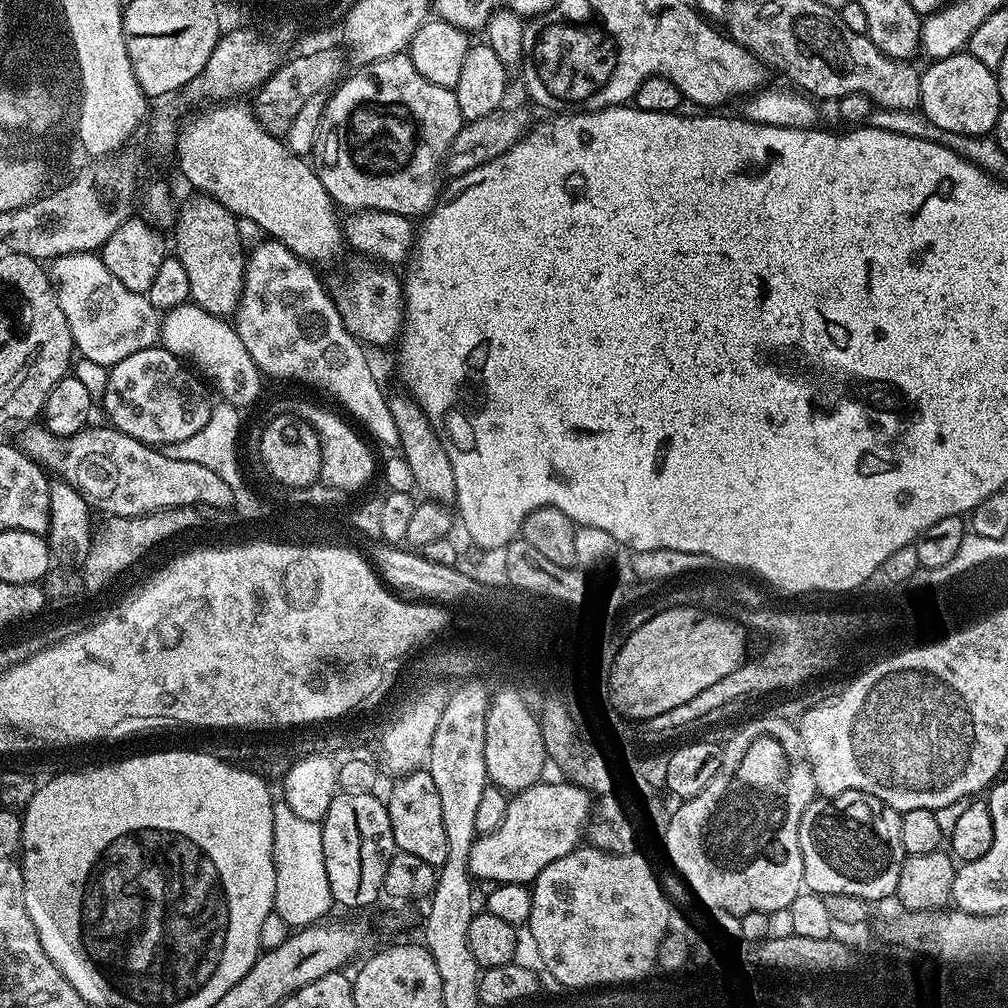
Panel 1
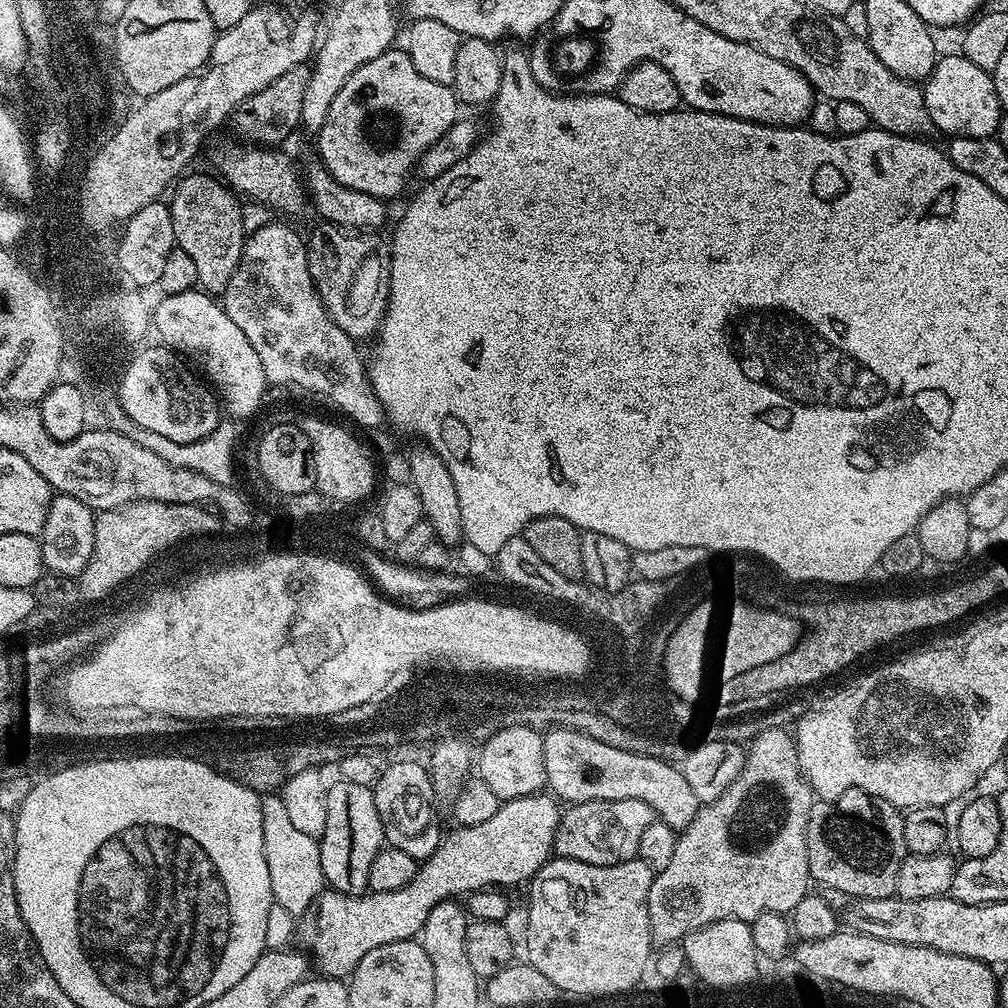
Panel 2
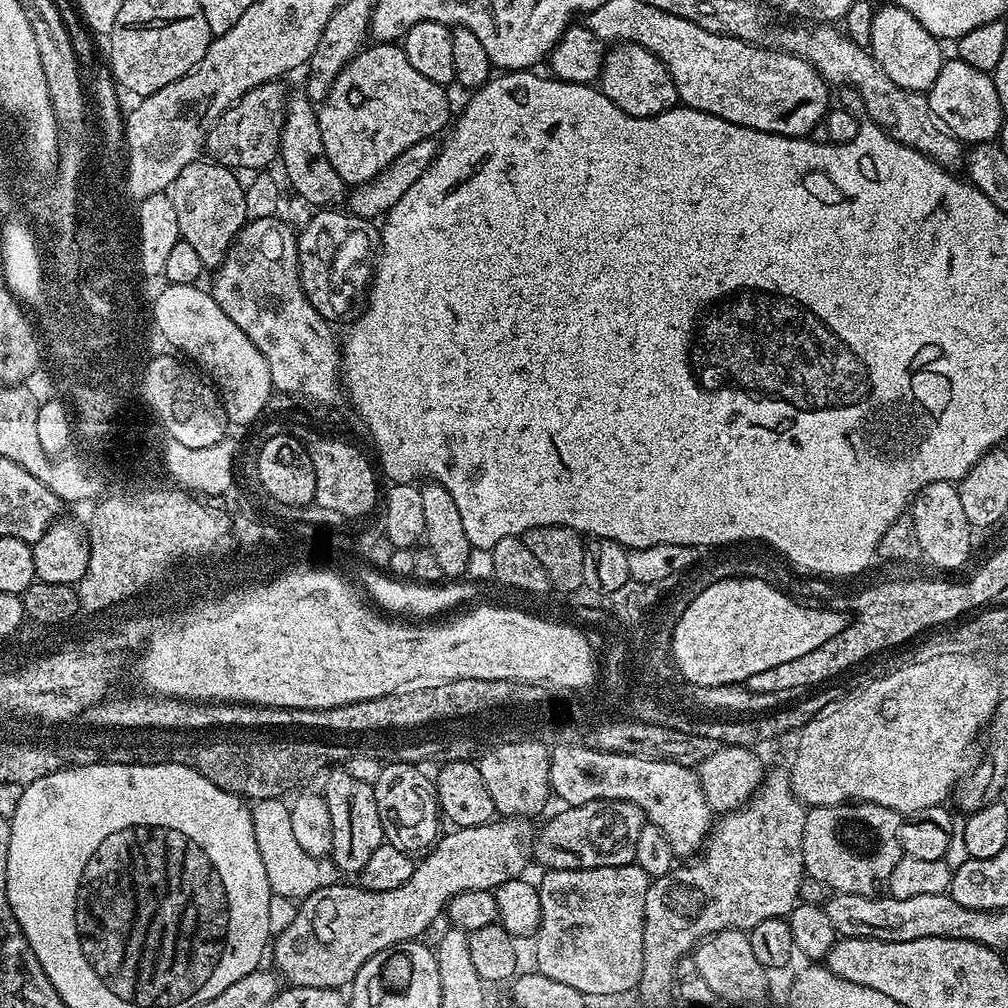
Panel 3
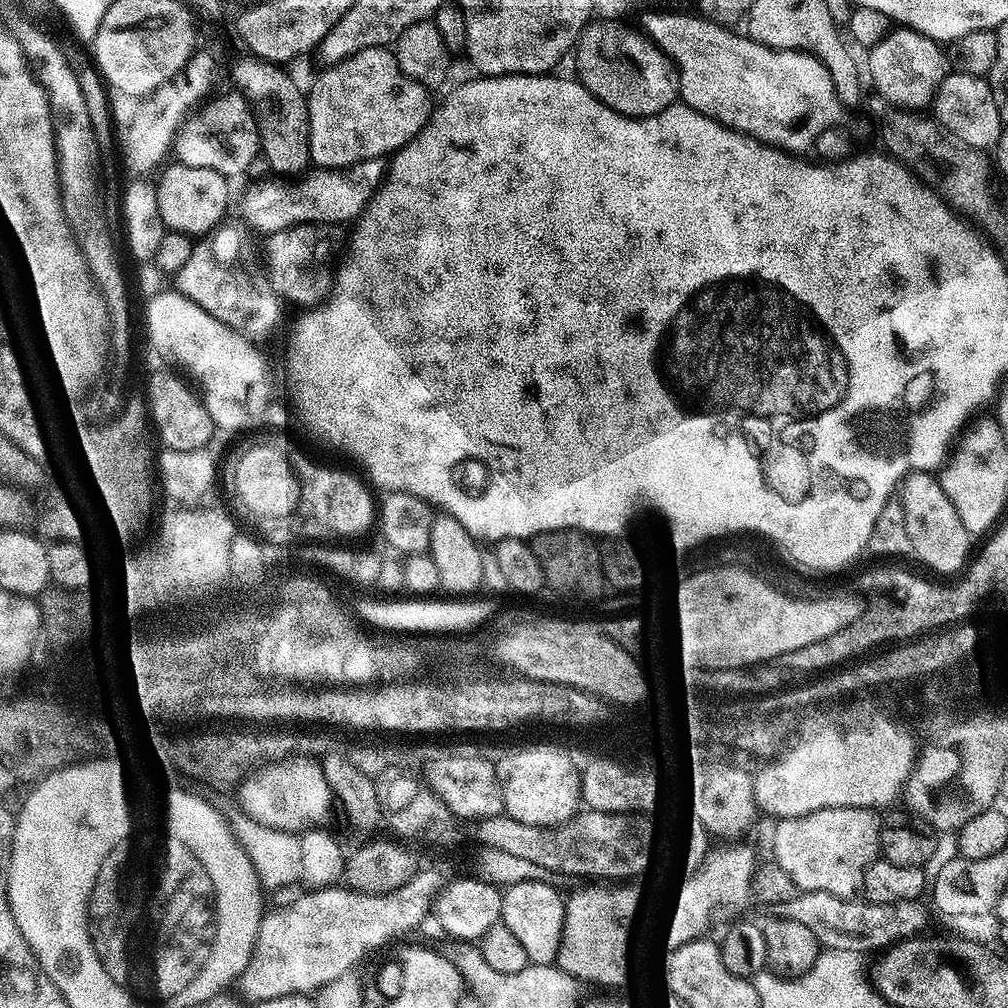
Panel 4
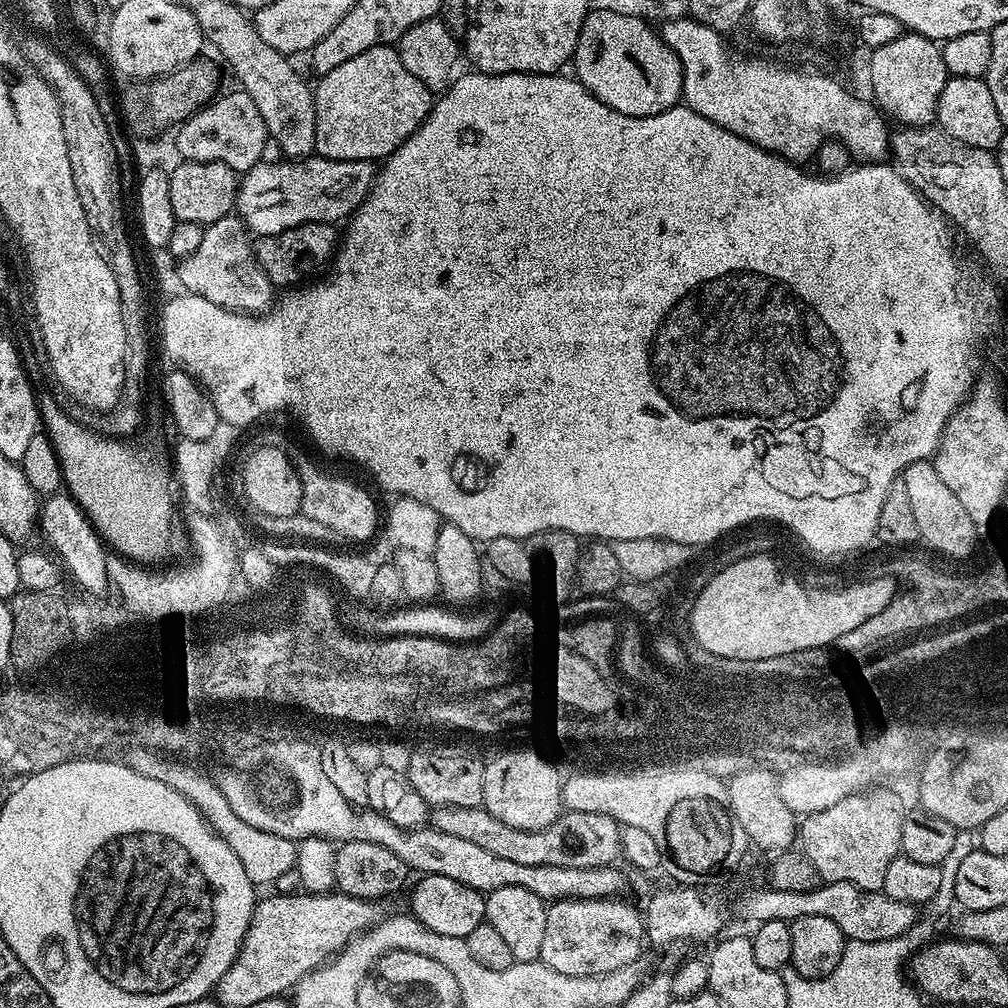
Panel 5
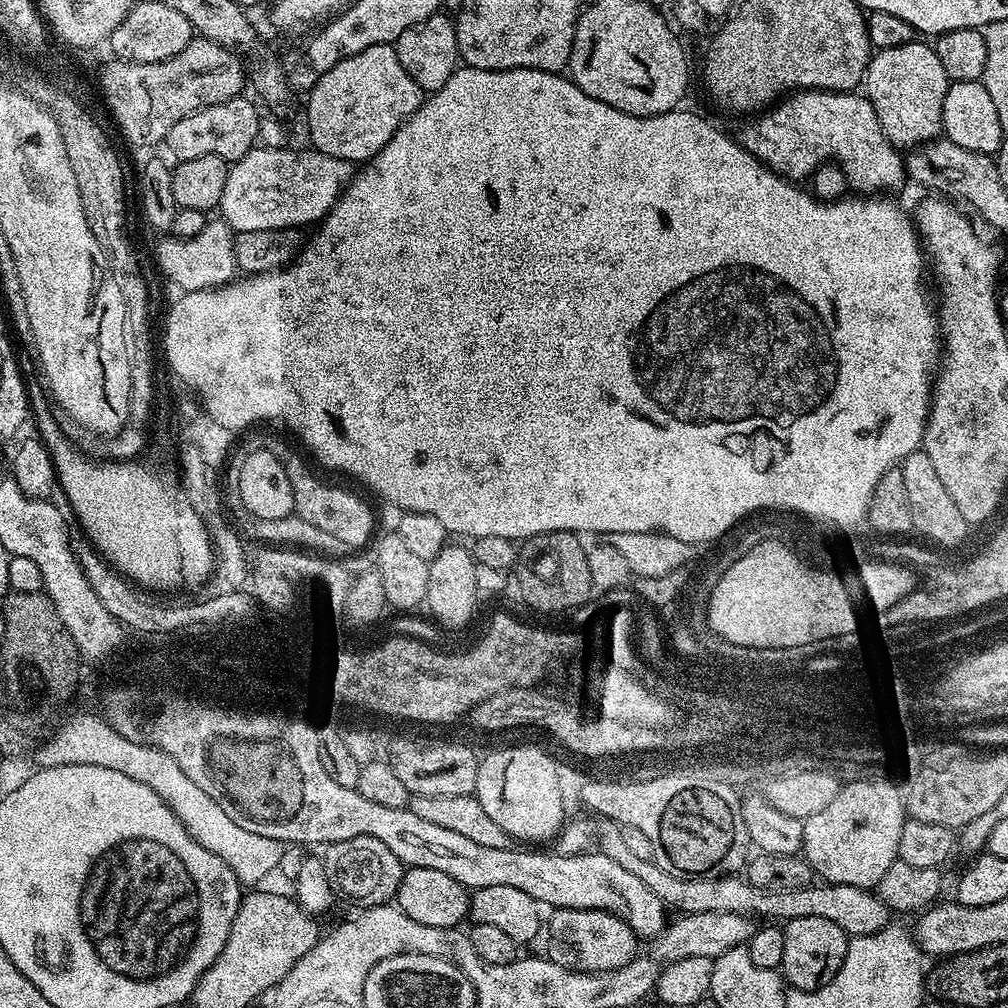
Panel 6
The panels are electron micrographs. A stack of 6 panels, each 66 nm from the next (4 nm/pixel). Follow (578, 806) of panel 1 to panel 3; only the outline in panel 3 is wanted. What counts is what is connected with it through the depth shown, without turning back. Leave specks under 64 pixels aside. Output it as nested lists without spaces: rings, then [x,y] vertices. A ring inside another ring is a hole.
[[[519,817],[496,818],[484,825],[445,831],[421,859],[425,860],[421,864],[419,861],[413,867],[410,878],[402,882],[398,890],[371,892],[355,883],[325,883],[318,890],[314,890],[314,894],[299,901],[294,922],[290,922],[290,926],[286,926],[286,930],[282,930],[275,937],[275,967],[279,975],[293,988],[314,986],[340,990],[343,989],[343,984],[344,987],[351,985],[358,970],[362,970],[365,962],[374,958],[378,950],[386,950],[395,944],[423,937],[423,932],[442,916],[450,901],[458,894],[470,890],[492,892],[508,880],[521,877],[531,861],[531,839],[534,834],[529,824],[529,821]]]

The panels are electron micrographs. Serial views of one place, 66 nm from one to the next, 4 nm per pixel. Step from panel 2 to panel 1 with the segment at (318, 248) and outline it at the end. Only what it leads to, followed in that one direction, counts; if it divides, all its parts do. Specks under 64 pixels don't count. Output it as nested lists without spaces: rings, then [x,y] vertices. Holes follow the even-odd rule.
[[[352,258],[344,264],[341,276],[327,277],[328,295],[346,326],[346,330],[355,340],[365,346],[380,348],[397,339],[402,323],[406,318],[404,303],[404,285],[397,269],[381,266],[372,258]]]

